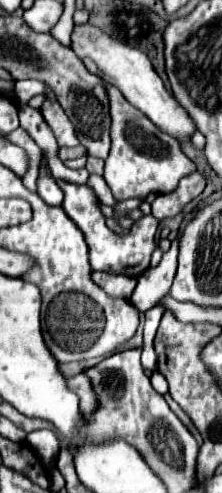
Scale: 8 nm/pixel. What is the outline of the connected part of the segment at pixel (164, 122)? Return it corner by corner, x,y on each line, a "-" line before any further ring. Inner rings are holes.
89,24
75,26
71,38
73,38
73,52
83,60
83,64
89,68
91,74
97,74
99,78
109,80
109,84
117,86
123,92
123,96
135,108
139,108
167,136
171,136
179,142
191,140
191,136
197,132
195,122
187,116
185,108
175,100
175,96
167,92
167,88
163,86
163,80
153,70
153,64
147,58
147,54
97,32
97,28
93,28

